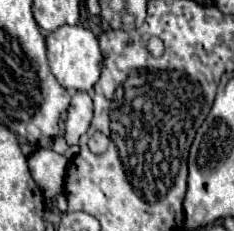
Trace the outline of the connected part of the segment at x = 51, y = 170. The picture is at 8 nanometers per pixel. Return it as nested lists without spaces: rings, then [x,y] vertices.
[[[35,150],[29,156],[29,170],[45,198],[55,198],[64,191],[69,160],[53,150]]]

